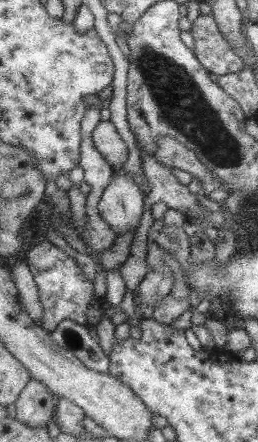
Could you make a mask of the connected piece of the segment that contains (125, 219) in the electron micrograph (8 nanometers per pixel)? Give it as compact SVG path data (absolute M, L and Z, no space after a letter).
M128 174L114 178L99 202L101 215L119 234L127 230L136 234L136 224L142 220L144 206L146 195Z

